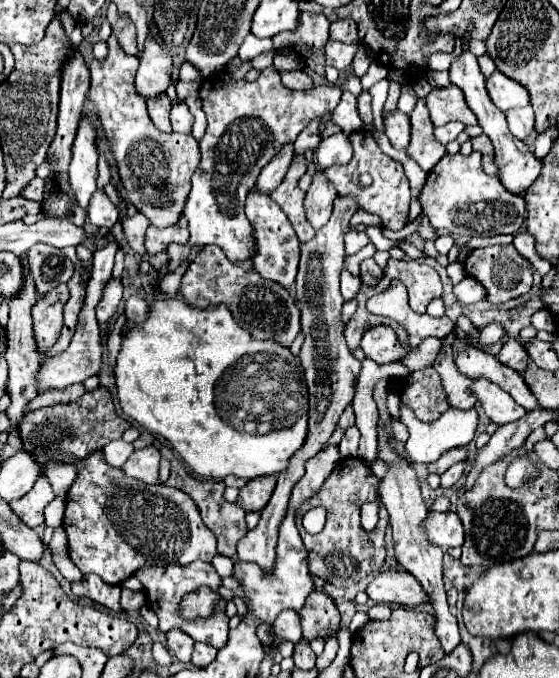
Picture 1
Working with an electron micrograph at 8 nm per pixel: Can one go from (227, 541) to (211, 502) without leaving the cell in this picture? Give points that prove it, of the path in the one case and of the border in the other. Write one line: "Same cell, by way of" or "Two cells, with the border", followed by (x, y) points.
Same cell, by way of (224, 529)

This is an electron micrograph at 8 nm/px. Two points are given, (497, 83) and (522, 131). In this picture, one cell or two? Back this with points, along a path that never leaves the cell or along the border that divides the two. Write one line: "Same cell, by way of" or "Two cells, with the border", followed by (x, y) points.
Two cells, with the border (505, 112), (513, 108), (526, 107), (526, 105), (529, 104)

